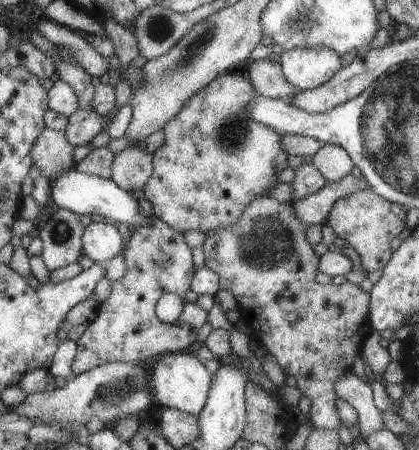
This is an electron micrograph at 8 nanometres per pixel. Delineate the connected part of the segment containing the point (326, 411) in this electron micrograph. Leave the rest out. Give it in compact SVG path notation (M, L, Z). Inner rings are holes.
M269 196L259 197L247 207L234 225L216 228L206 234L204 265L219 275L220 289L234 293L240 320L250 329L250 339L272 354L294 386L312 399L309 423L315 428L341 430L342 421L336 411L339 394L335 392L335 383L351 371L356 355L361 353L362 341L372 330L371 293L361 289L359 284L346 282L322 285L316 281L318 255L314 249L310 251L310 243L306 239L309 225L296 219L292 202L292 199L279 202Z

